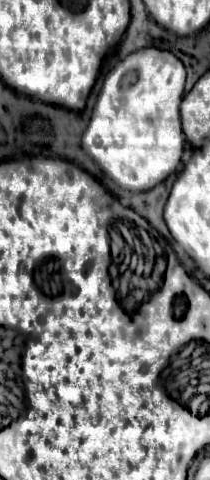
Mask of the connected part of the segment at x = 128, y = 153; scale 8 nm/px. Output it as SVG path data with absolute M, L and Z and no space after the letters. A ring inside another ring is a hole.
M155 47L131 53L107 75L83 133L83 149L119 187L149 191L177 169L185 145L179 117L183 87L183 63L171 51ZM133 75L135 81L129 83Z

